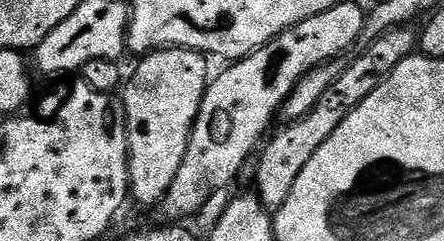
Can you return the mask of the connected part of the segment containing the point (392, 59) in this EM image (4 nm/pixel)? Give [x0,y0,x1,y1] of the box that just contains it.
[256,26,419,209]

